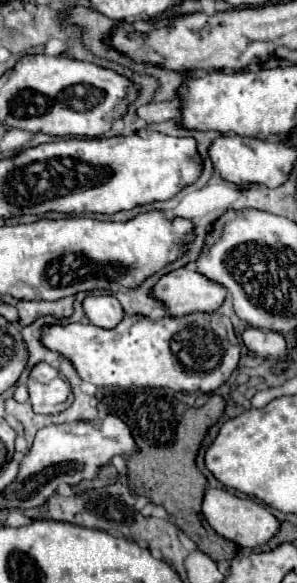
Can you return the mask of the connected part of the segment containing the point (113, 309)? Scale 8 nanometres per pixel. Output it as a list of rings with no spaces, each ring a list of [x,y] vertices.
[[[89,294],[81,302],[85,316],[91,324],[101,328],[115,328],[123,320],[123,308],[119,300],[111,294]]]

